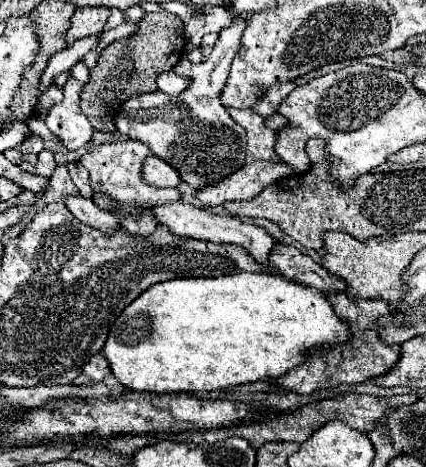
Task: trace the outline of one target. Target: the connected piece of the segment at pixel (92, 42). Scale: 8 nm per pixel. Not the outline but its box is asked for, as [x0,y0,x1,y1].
[39,34,101,94]

